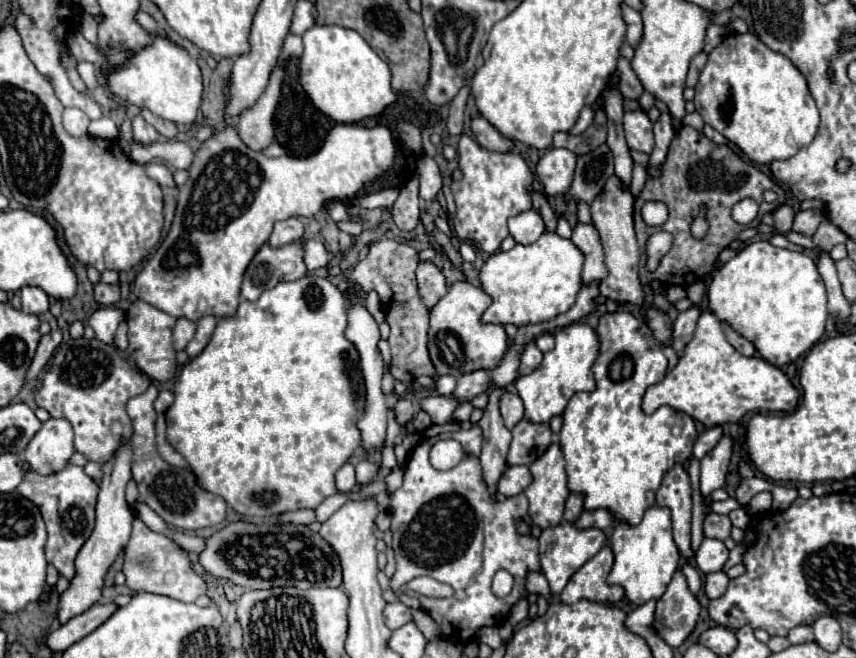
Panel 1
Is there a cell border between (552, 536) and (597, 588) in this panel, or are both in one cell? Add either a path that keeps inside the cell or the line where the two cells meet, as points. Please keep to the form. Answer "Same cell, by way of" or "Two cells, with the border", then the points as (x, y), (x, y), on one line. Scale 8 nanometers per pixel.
Two cells, with the border (558, 598), (561, 591), (571, 580), (571, 577), (589, 559), (592, 559), (606, 546)

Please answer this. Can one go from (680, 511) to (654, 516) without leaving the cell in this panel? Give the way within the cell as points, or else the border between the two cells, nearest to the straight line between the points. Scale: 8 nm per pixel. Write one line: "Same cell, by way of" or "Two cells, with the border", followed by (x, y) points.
Two cells, with the border (656, 504), (668, 507), (671, 510), (673, 539), (682, 556)

